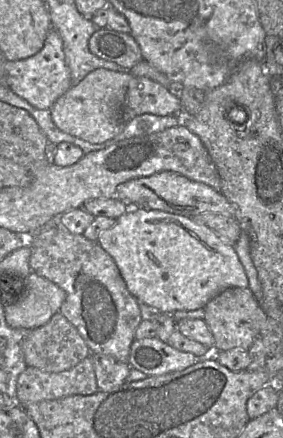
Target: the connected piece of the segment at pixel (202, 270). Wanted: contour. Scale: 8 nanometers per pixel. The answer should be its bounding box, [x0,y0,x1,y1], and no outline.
[98,208,248,314]

